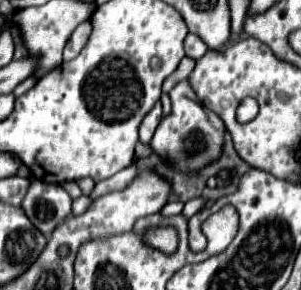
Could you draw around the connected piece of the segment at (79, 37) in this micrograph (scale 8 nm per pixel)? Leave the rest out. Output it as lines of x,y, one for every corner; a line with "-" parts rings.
90,21
80,23
80,25
72,31
72,35
70,35
70,39
68,39
66,47
64,47
64,61
74,59
74,57
82,51
84,43
86,43
86,41
88,41
88,37
90,37
90,31
92,31

